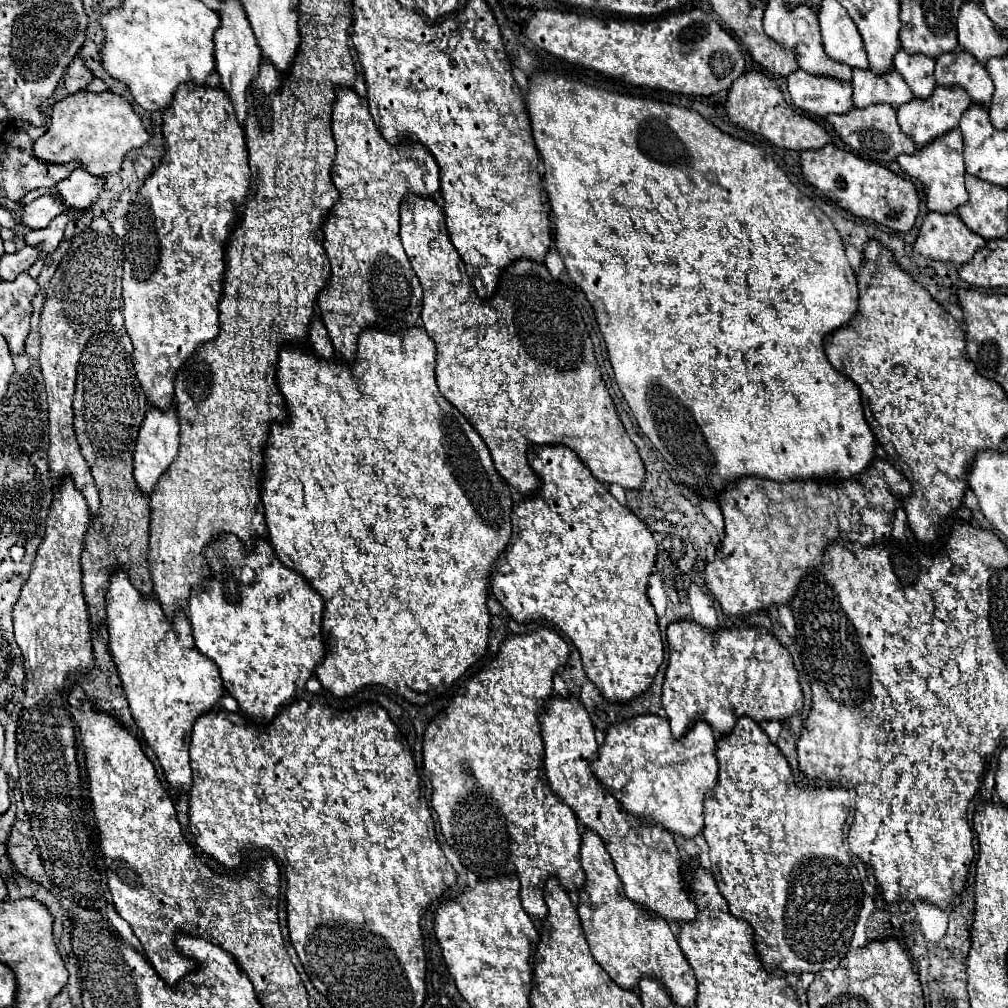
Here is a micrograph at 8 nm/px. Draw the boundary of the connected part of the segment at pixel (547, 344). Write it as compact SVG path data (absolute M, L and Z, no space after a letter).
M412 192L406 194L400 204L400 238L424 290L420 318L436 344L436 384L442 396L450 400L482 436L498 474L524 496L540 486L526 458L530 438L526 438L524 432L530 430L532 444L566 444L572 448L602 484L620 484L626 490L642 488L646 474L644 464L604 386L586 324L580 310L566 296L562 284L552 278L548 268L542 266L542 262L518 258L502 270L496 294L488 300L478 298L464 262L452 248L442 208L434 198Z

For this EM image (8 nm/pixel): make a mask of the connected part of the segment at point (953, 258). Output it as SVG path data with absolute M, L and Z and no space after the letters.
M928 212L920 234L914 242L914 250L930 256L934 260L948 260L956 264L966 264L978 248L984 248L986 240L958 218L958 214L938 214Z

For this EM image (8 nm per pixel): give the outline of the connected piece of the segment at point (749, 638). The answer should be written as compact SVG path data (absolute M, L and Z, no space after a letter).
M678 620L668 624L666 640L670 660L662 686L662 706L674 738L682 738L700 718L718 734L728 734L740 716L762 722L800 714L802 690L792 656L766 628L710 630L694 620Z

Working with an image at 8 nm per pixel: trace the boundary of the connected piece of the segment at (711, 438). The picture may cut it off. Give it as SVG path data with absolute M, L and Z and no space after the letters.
M534 72L528 76L526 110L544 162L544 190L556 218L554 248L562 256L570 278L582 288L594 308L614 378L640 430L670 462L678 478L692 492L716 500L720 490L740 476L760 476L778 482L798 478L846 480L860 474L874 458L876 440L864 420L858 388L830 366L822 350L824 336L850 322L854 310L858 310L856 276L832 220L788 180L770 154L718 130L698 112L684 106L608 92L550 72Z

